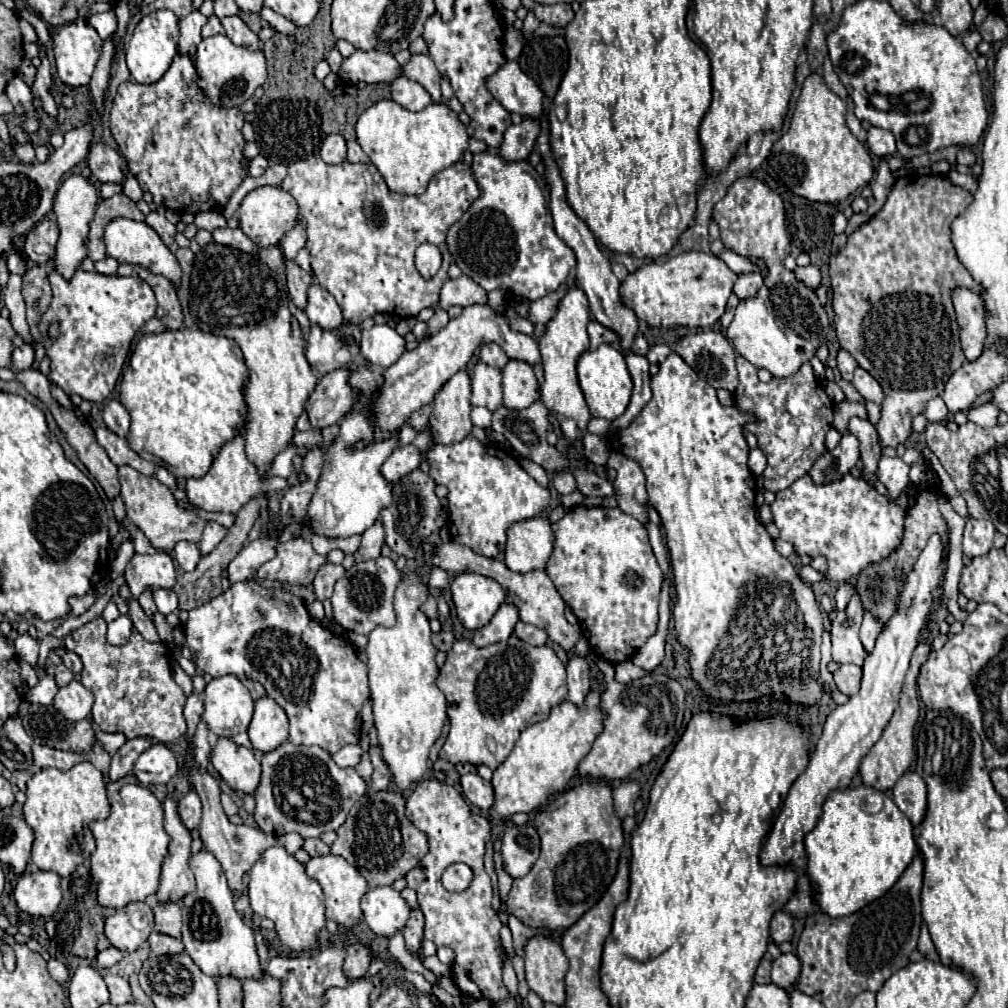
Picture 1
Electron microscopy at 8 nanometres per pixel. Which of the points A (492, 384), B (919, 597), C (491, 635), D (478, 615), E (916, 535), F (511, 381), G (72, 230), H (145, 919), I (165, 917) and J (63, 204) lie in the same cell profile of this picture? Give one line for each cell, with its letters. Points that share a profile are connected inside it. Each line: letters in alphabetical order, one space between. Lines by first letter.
A
B
C
D
E
F
G J
H
I

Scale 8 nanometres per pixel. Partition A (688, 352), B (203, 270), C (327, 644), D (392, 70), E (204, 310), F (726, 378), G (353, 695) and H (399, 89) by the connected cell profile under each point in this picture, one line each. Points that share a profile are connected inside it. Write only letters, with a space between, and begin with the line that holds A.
A F
B E
C G
D
H

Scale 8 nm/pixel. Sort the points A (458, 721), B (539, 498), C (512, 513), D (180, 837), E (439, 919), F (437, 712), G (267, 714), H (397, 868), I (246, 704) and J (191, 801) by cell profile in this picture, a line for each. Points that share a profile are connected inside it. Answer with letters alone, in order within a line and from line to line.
A
B C
D
E
F
G
H
I
J

